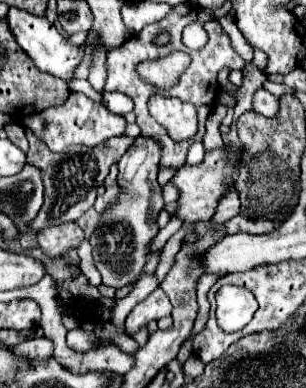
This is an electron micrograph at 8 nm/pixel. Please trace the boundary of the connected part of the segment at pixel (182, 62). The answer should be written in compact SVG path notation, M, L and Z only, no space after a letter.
M173 52L157 60L145 61L137 66L137 74L141 74L141 78L157 90L169 90L169 86L173 86L173 82L177 82L191 64L191 56L185 52Z

